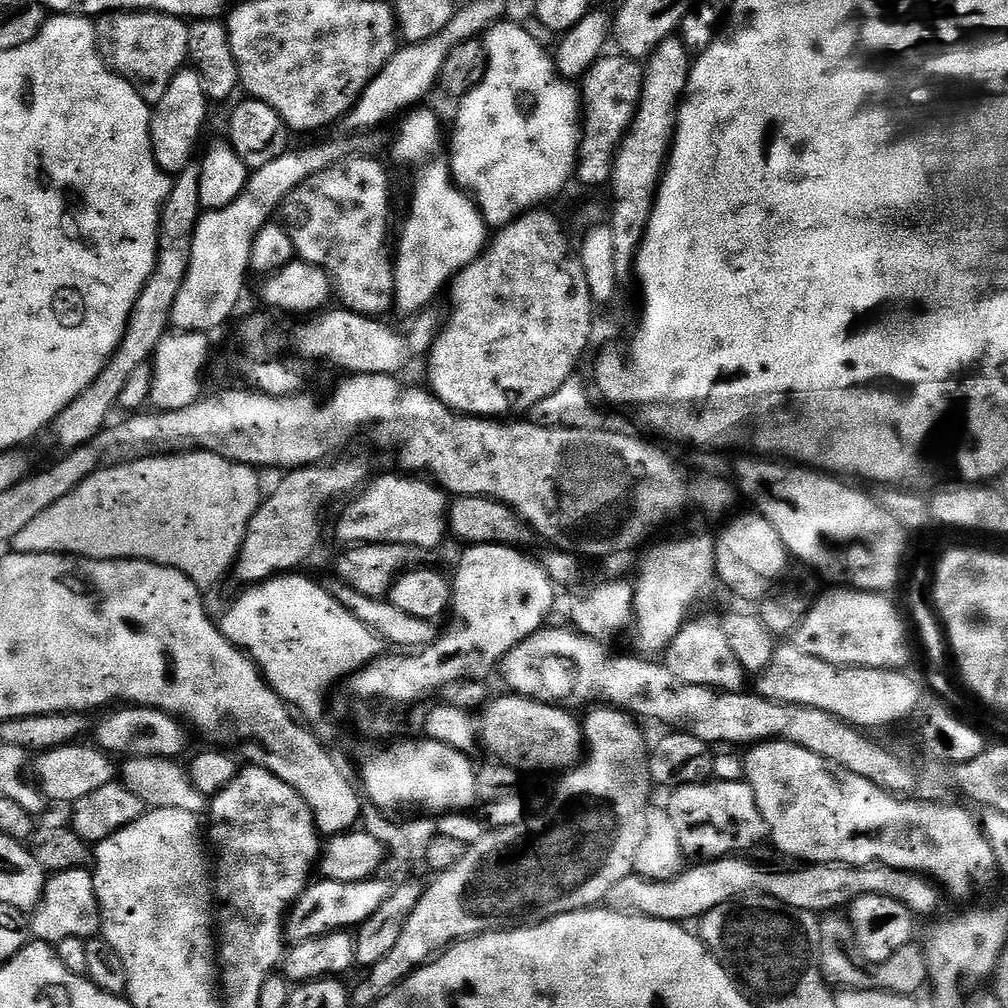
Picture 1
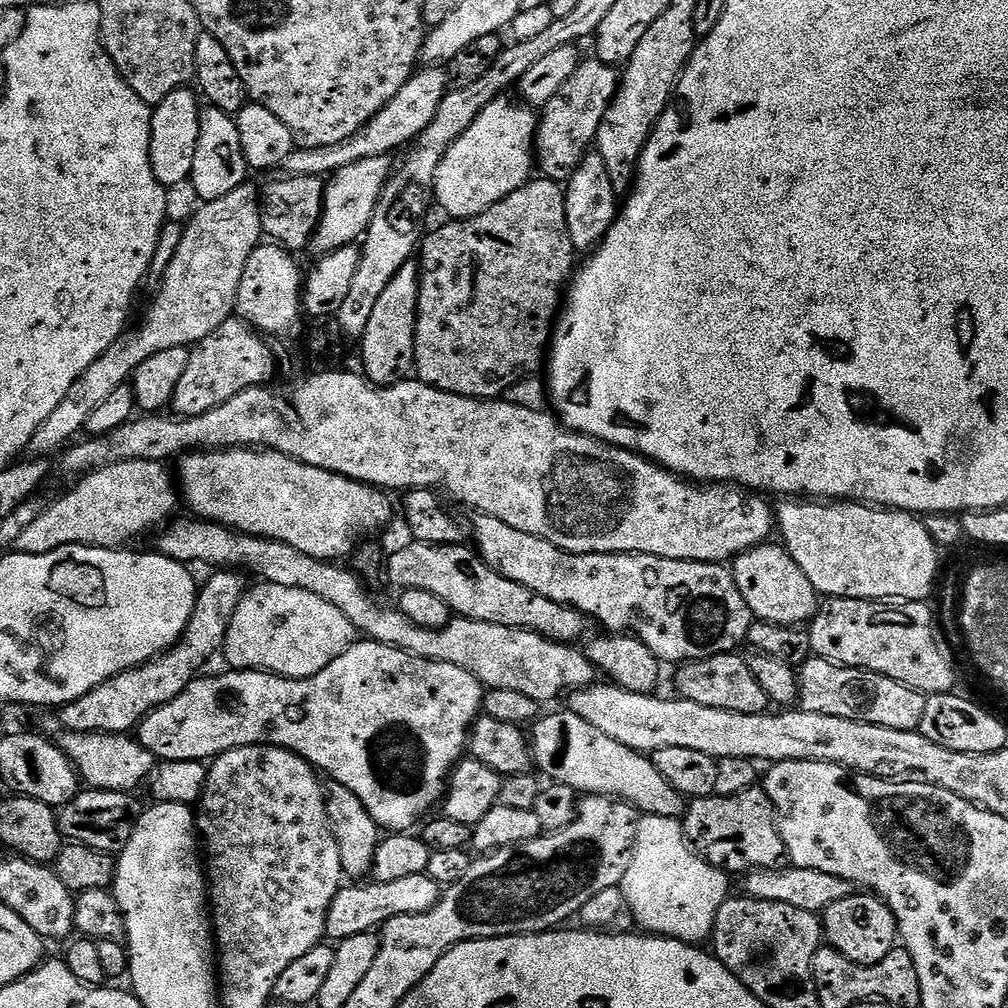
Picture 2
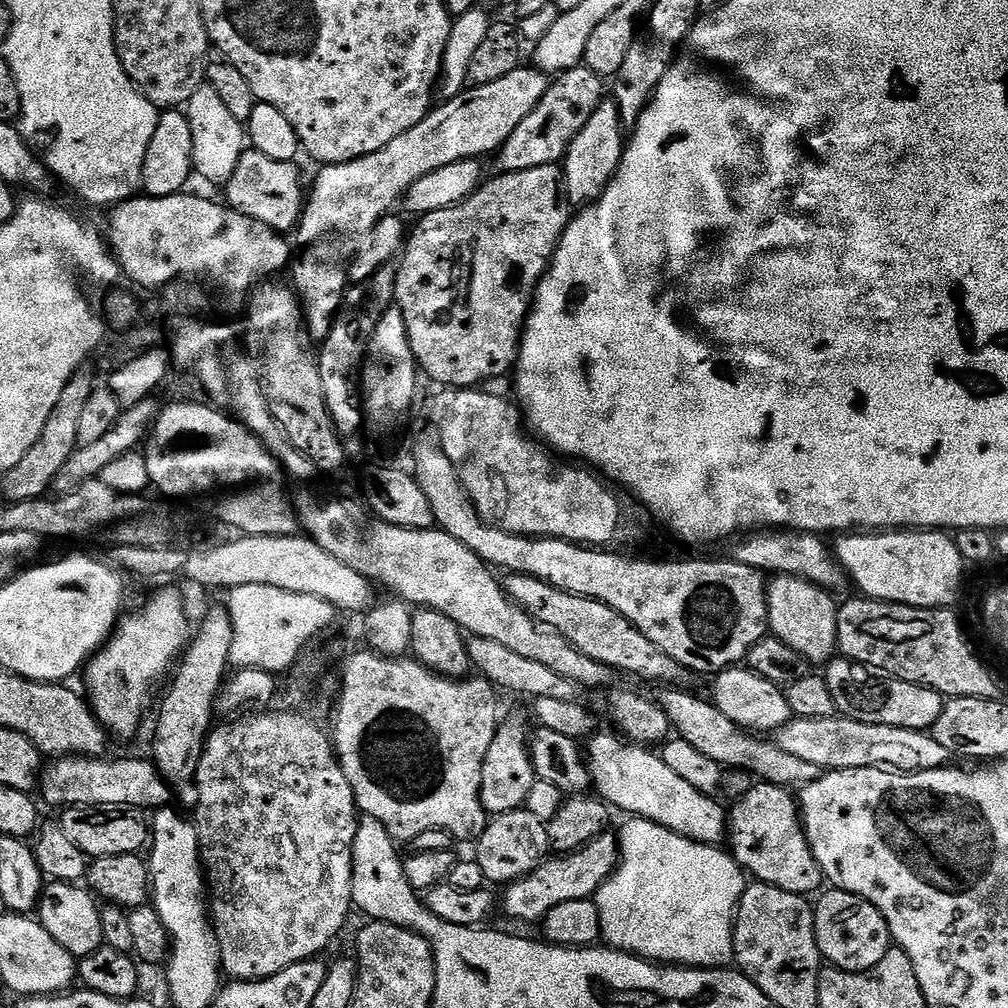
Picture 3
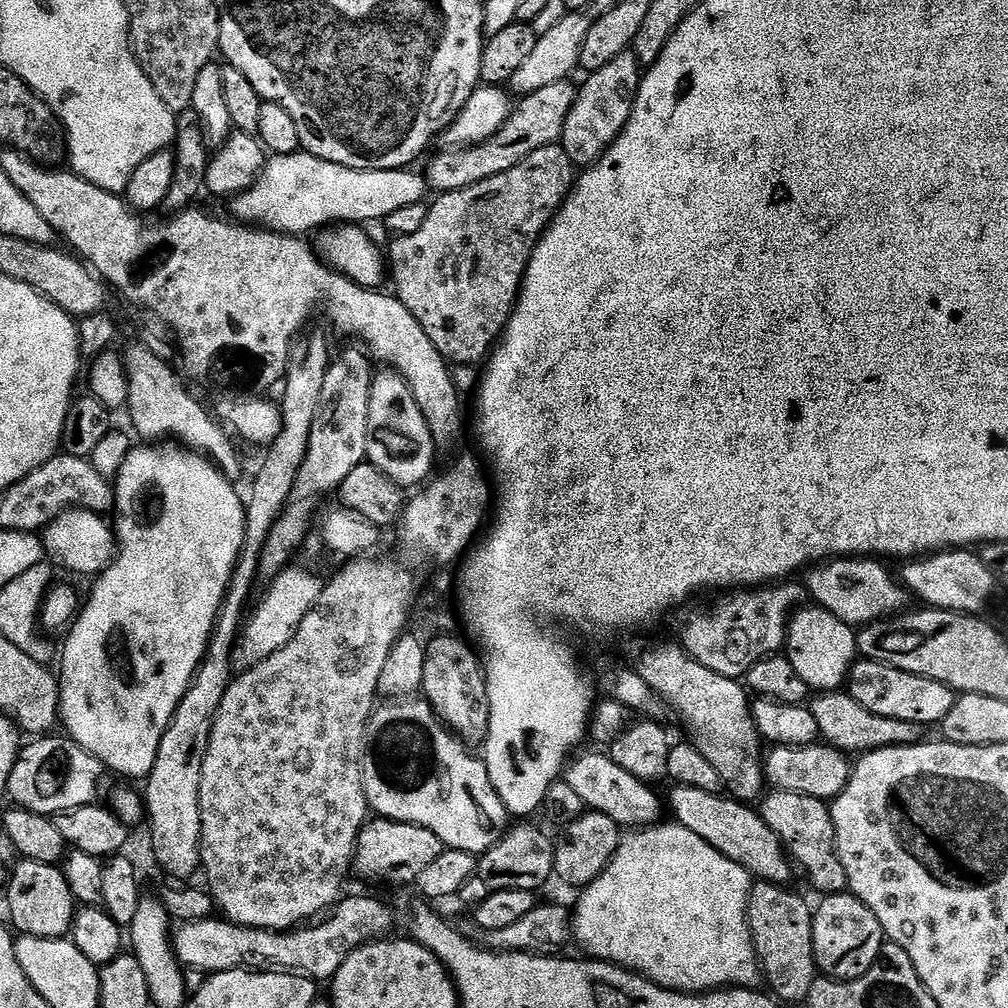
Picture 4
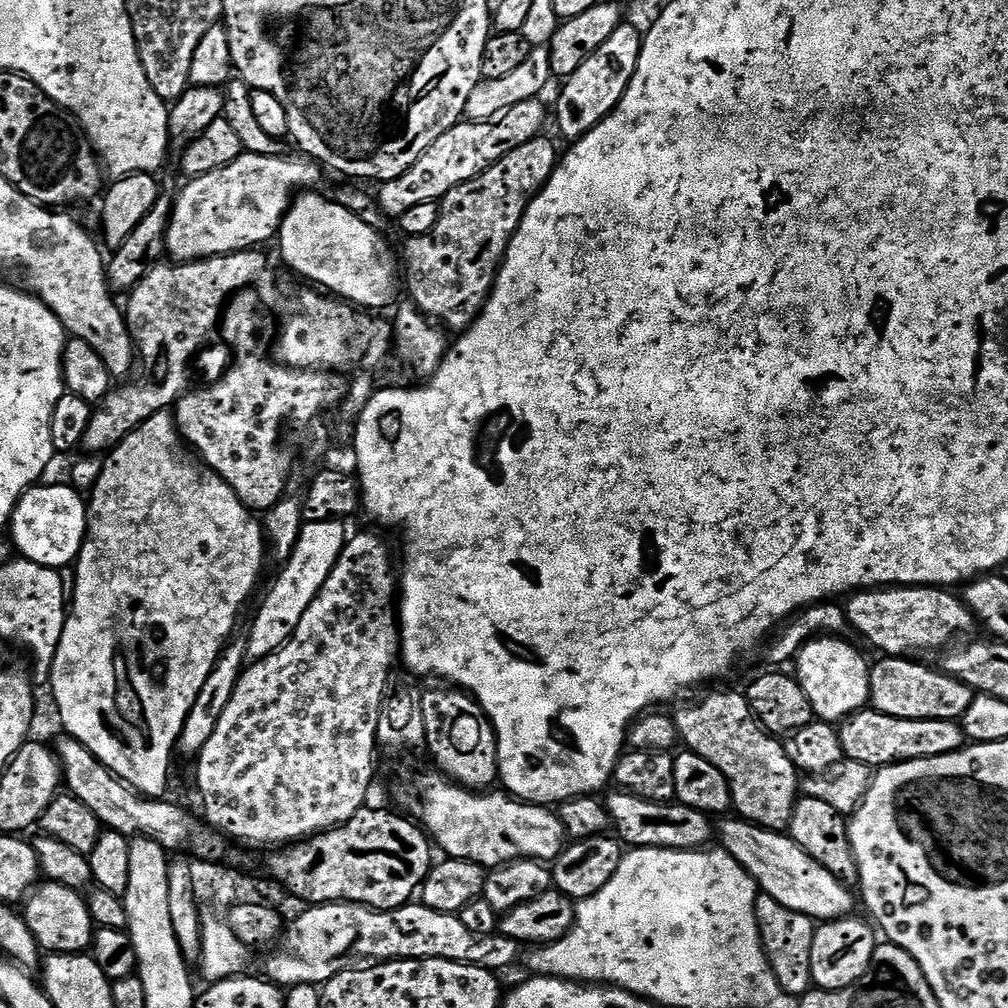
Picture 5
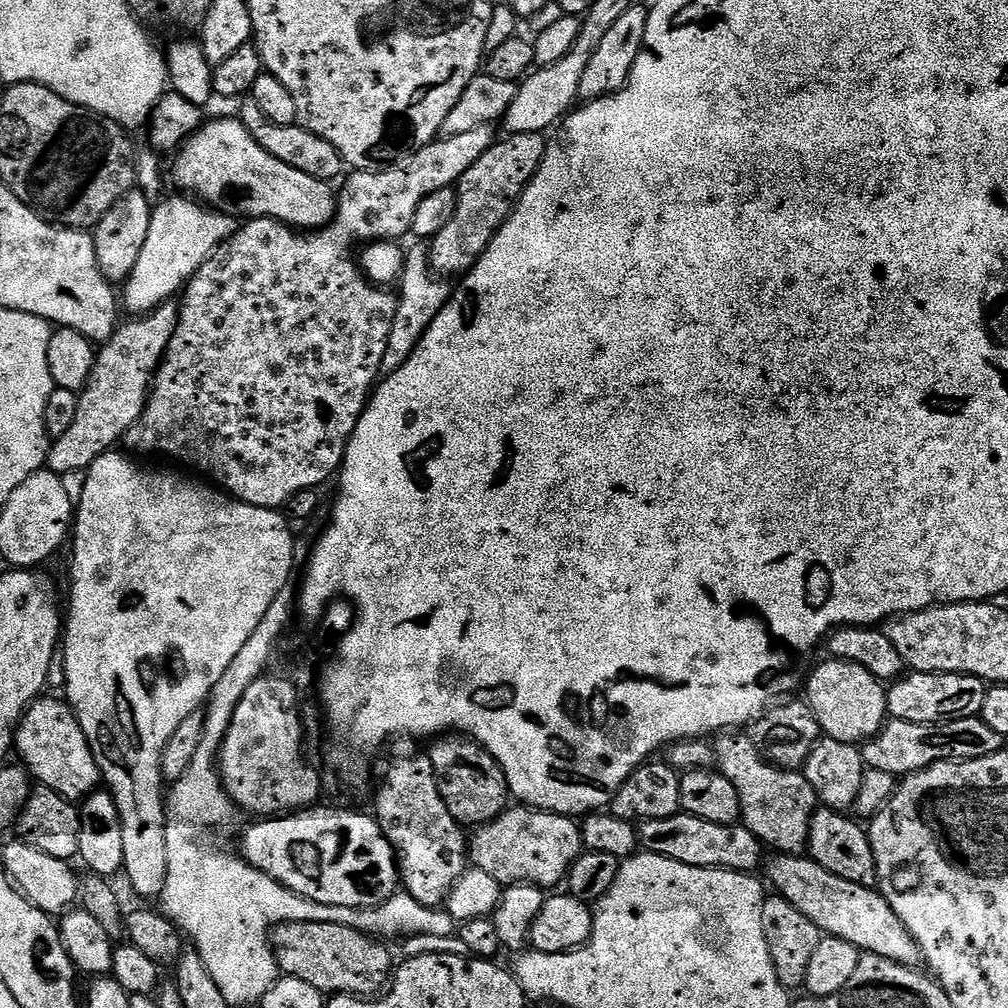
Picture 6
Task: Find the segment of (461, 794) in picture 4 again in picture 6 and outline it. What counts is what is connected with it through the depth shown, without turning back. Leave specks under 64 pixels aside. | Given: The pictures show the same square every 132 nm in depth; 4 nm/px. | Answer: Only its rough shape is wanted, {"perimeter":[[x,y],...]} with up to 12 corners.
{"perimeter":[[512,806],[471,833],[501,886],[552,890],[584,848],[573,817]]}

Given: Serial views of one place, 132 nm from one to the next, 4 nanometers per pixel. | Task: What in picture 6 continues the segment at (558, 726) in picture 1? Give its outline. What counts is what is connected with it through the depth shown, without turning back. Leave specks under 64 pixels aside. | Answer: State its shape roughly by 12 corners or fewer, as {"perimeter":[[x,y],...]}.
{"perimeter":[[776,854],[773,889],[821,933],[921,963],[918,942],[876,888],[803,855]]}

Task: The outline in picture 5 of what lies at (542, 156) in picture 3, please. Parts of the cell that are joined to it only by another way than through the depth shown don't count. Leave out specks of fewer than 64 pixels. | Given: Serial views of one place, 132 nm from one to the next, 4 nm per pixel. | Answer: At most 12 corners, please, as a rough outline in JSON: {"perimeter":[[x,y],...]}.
{"perimeter":[[543,99],[455,124],[406,174],[379,185],[399,218],[478,178],[545,131]]}

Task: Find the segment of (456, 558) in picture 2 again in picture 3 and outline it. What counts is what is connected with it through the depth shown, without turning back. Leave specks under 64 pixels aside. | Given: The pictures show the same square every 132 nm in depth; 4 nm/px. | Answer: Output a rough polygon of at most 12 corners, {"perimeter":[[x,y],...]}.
{"perimeter":[[533,576],[508,597],[586,658],[640,680],[686,676],[618,610]]}

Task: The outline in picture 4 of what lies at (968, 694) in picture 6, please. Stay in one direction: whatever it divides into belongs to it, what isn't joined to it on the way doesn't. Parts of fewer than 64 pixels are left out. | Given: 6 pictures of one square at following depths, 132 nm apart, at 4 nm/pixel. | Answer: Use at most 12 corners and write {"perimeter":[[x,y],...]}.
{"perimeter":[[863,658],[846,691],[882,718],[939,725],[957,693]]}

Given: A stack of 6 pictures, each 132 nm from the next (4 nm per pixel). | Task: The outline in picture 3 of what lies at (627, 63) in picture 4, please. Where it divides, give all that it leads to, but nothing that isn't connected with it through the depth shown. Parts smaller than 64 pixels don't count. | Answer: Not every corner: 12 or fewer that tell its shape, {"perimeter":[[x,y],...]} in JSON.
{"perimeter":[[606,98],[570,142],[568,202],[595,204],[624,156],[626,126]]}

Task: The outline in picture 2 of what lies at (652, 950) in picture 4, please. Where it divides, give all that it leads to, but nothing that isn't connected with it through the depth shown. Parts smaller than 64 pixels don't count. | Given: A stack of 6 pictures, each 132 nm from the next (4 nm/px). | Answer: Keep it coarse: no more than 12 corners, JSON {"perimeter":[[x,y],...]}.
{"perimeter":[[645,815],[622,887],[645,933],[700,946],[724,869]]}

